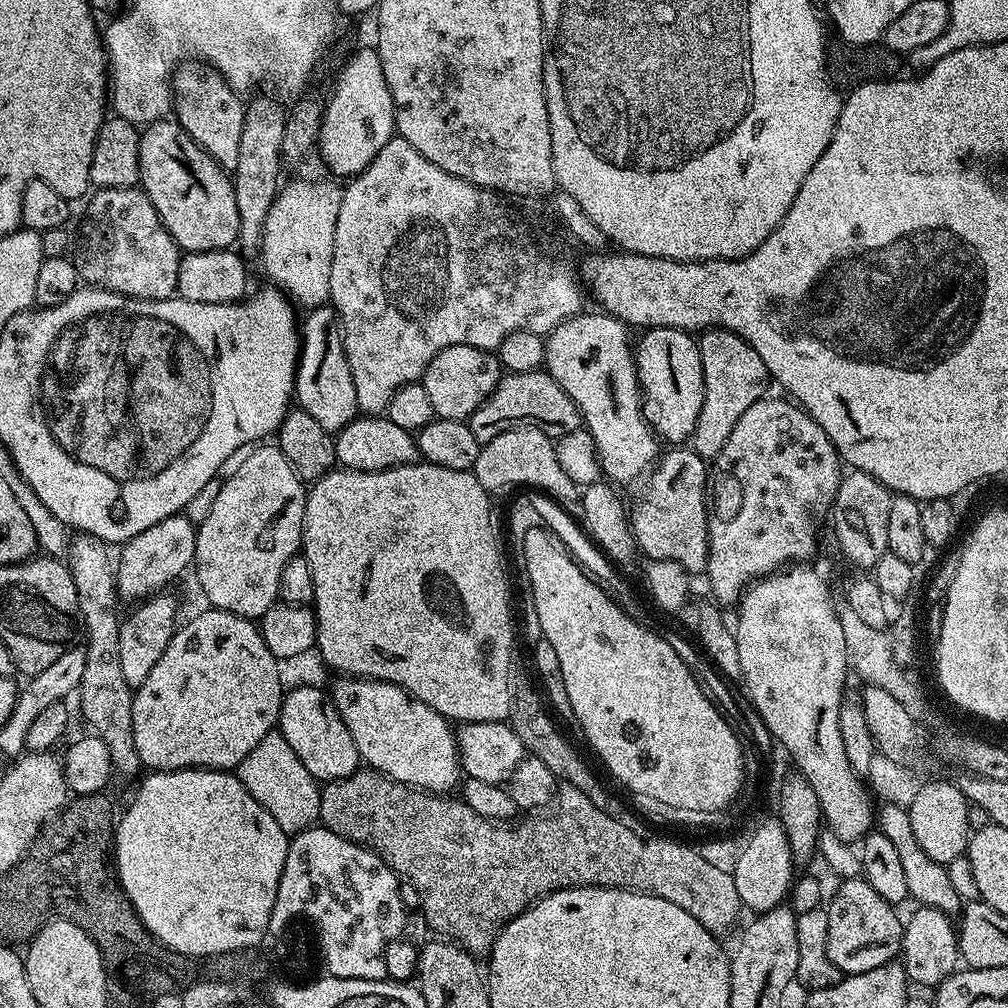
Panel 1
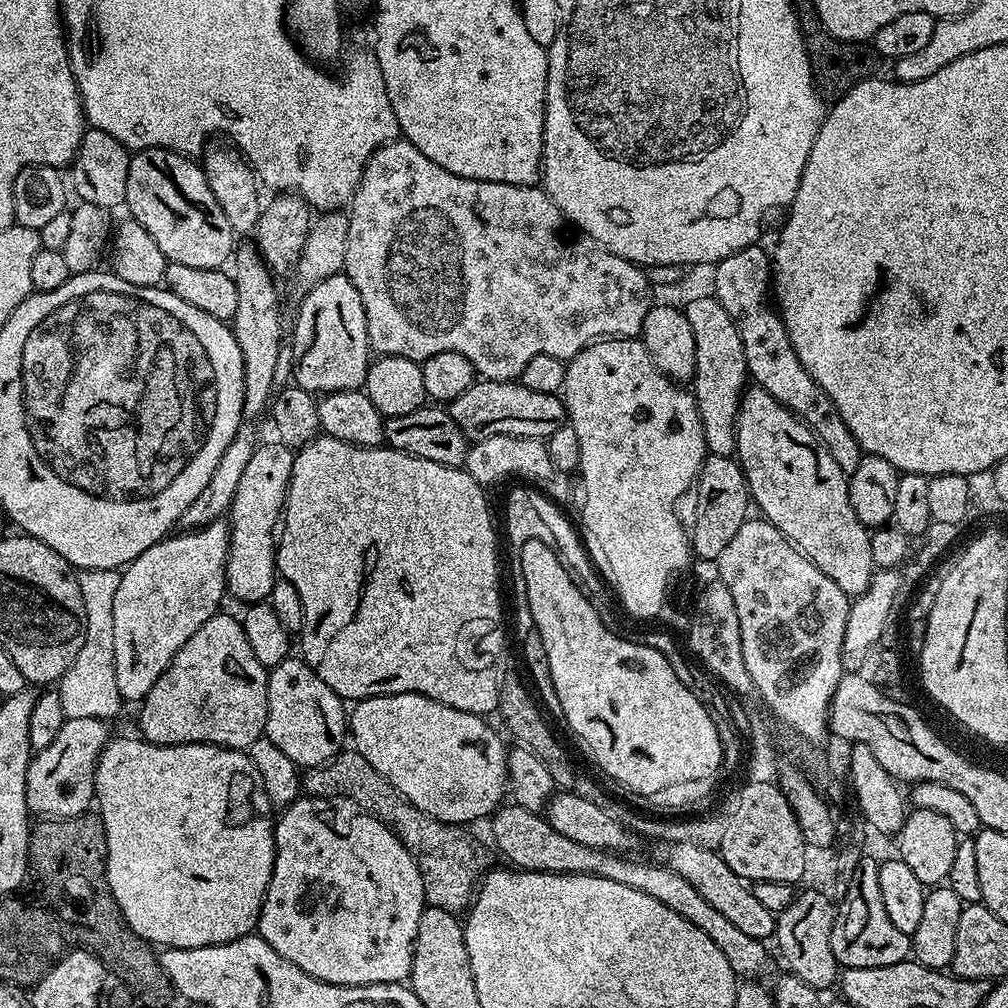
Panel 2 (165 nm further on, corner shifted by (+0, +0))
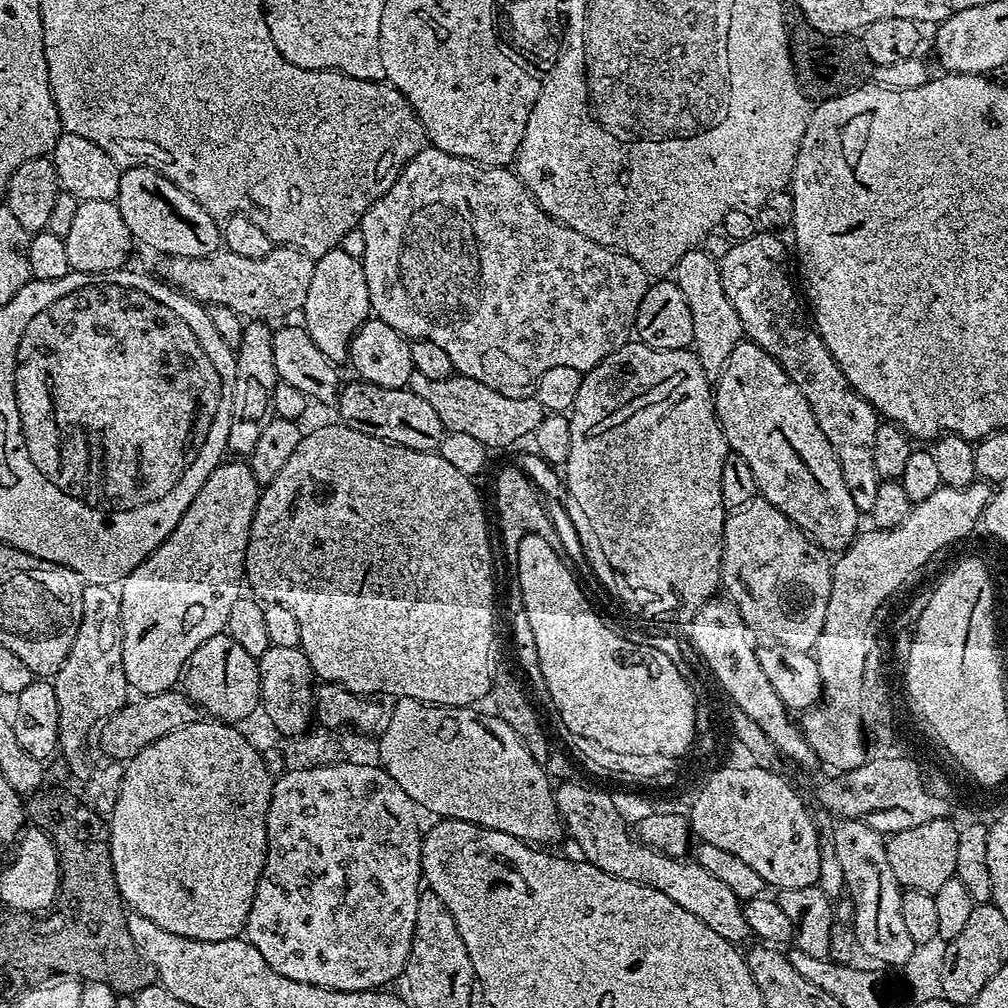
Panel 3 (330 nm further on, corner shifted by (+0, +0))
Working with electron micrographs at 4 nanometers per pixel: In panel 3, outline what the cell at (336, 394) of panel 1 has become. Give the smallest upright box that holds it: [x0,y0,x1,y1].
[302,246,370,366]

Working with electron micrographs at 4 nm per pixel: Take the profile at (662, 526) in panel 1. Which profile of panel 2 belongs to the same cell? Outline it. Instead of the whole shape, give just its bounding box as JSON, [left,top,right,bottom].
[690,455,750,562]

